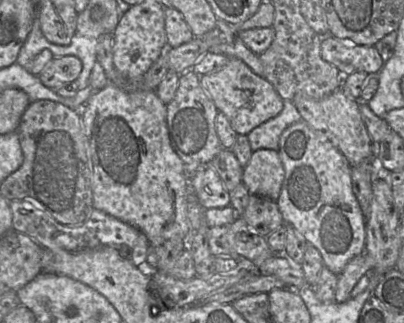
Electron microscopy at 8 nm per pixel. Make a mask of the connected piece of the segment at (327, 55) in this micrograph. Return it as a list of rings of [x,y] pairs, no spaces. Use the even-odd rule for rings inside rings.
[[[323,36],[321,56],[343,75],[354,72],[378,73],[385,63],[374,46],[356,45],[333,36]]]

